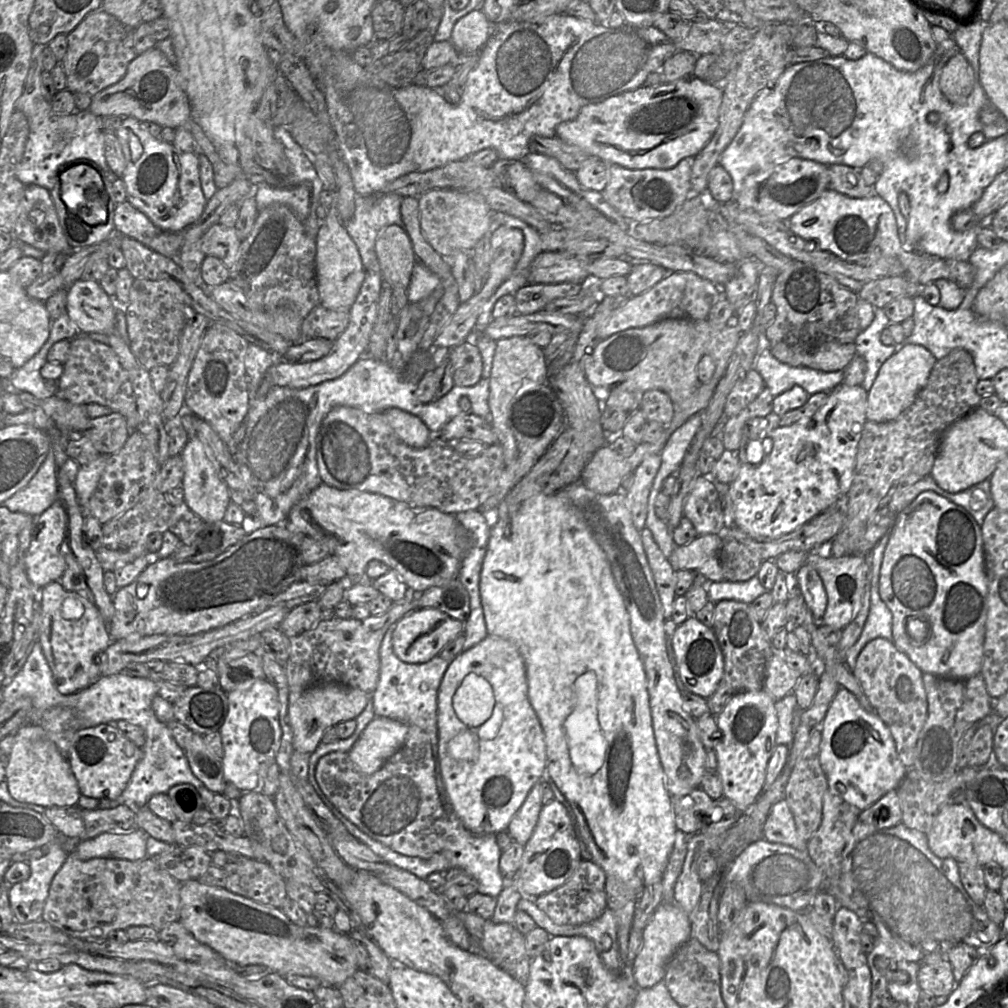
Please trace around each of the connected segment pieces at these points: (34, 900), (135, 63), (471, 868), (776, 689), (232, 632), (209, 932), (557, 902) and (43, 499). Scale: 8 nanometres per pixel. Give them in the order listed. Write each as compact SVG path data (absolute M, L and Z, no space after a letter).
M58 840L25 853L28 853L30 876L9 887L11 910L15 921L20 923L41 920L51 882L68 855Z
M156 46L142 54L136 55L128 64L125 75L121 80L93 95L89 111L99 117L133 117L139 122L151 121L159 124L161 127L173 129L193 121L188 97L180 86L178 70L175 64L172 64Z
M441 794L441 801L450 822L450 836L441 852L448 860L450 867L464 869L471 874L478 882L478 892L496 898L506 884L506 880L499 869L499 859L502 850L499 848L494 834L475 835L468 831L456 812L449 812L446 808L444 794Z
M773 648L772 656L766 666L763 690L777 701L794 690L802 675L787 665L783 651Z
M280 602L274 606L268 607L260 613L246 616L220 628L192 635L155 634L141 636L139 634L132 634L124 639L112 640L108 647L96 656L95 662L99 667L101 676L119 673L130 663L146 663L154 659L160 659L166 662L181 661L198 665L199 663L203 663L216 648L237 640L245 640L254 635L259 635L266 629L279 627L292 609L293 608L285 605L285 602Z
M197 879L182 882L179 922L200 943L220 954L229 964L263 965L280 976L300 975L317 978L322 985L339 986L358 970L369 966L369 955L360 942L349 933L335 929L298 926L280 908L261 904L255 900L233 893L225 887L209 886Z
M581 859L576 870L561 886L533 898L537 907L559 925L580 925L599 918L607 908L606 874L592 860Z
M51 448L28 485L4 501L2 505L12 512L22 512L37 517L57 500L57 466Z

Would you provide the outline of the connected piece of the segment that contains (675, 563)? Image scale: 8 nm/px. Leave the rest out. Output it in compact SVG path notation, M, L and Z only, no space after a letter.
M718 534L697 536L692 542L676 546L668 558L675 571L697 570L710 582L723 581L719 559L722 538Z

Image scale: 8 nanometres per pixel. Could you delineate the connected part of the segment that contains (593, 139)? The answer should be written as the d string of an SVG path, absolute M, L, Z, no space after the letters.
M690 75L670 83L663 83L657 86L642 86L635 90L625 91L618 95L609 97L602 102L584 106L577 117L557 125L556 136L567 144L581 148L590 158L599 158L608 165L619 165L627 169L670 169L684 158L694 158L707 144L718 126L719 108L722 102L723 90L719 84L713 84L706 80Z

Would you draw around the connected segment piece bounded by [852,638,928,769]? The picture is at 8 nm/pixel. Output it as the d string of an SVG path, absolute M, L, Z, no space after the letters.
M875 638L860 652L852 673L875 713L890 730L899 759L907 769L912 768L917 740L928 715L923 672L892 641Z

